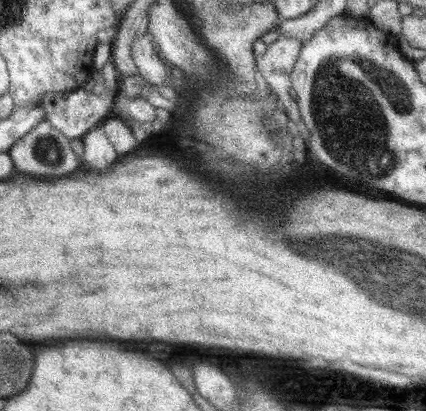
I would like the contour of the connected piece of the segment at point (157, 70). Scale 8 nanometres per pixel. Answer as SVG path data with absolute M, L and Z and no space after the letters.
M147 34L131 42L131 57L138 75L153 86L163 85L167 81L167 68L153 50L152 40Z

